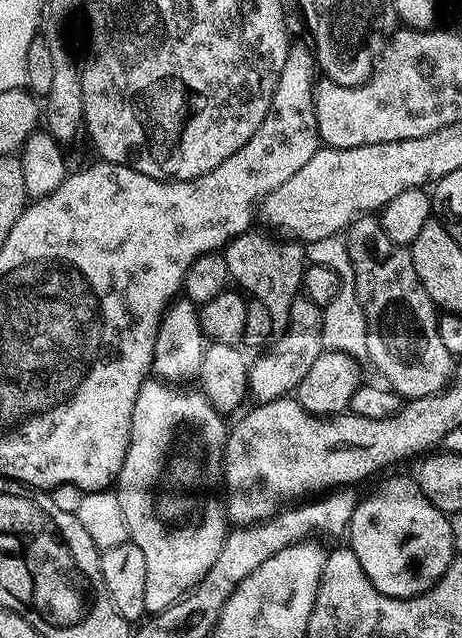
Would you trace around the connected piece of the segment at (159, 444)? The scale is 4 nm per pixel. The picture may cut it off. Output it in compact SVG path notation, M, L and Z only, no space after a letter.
M149 379L144 382L140 388L138 399L134 403L134 415L132 416L132 430L130 431L130 443L126 451L126 459L122 463L122 471L118 478L118 486L115 490L118 503L122 503L122 515L126 515L126 527L128 536L136 545L137 549L142 551L144 556L144 612L148 615L155 615L169 609L174 602L180 600L185 593L191 591L199 581L214 567L214 559L218 559L218 551L222 551L224 538L230 532L229 522L226 520L222 501L219 496L212 497L208 490L208 477L204 474L204 461L219 462L224 454L224 442L226 440L226 425L224 429L225 418L217 413L216 408L205 399L203 393L193 391L193 393L175 393L175 388L159 379Z

